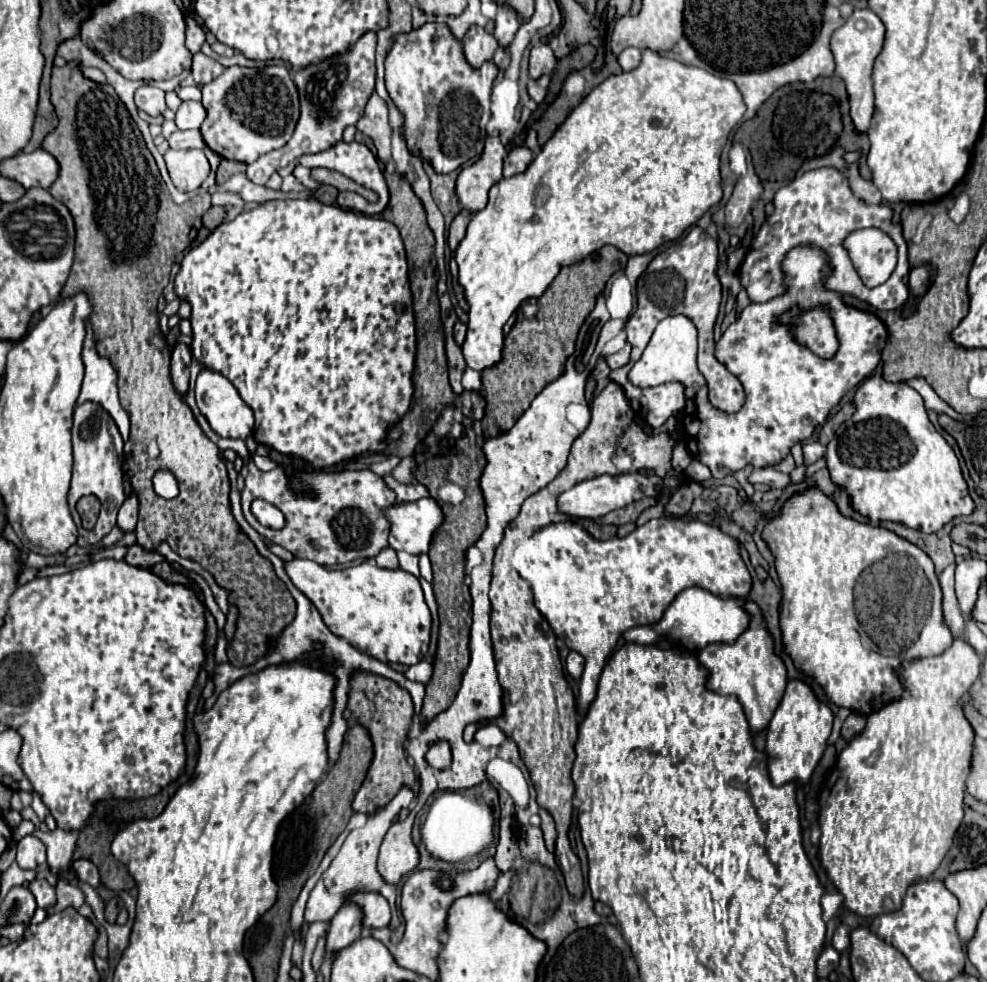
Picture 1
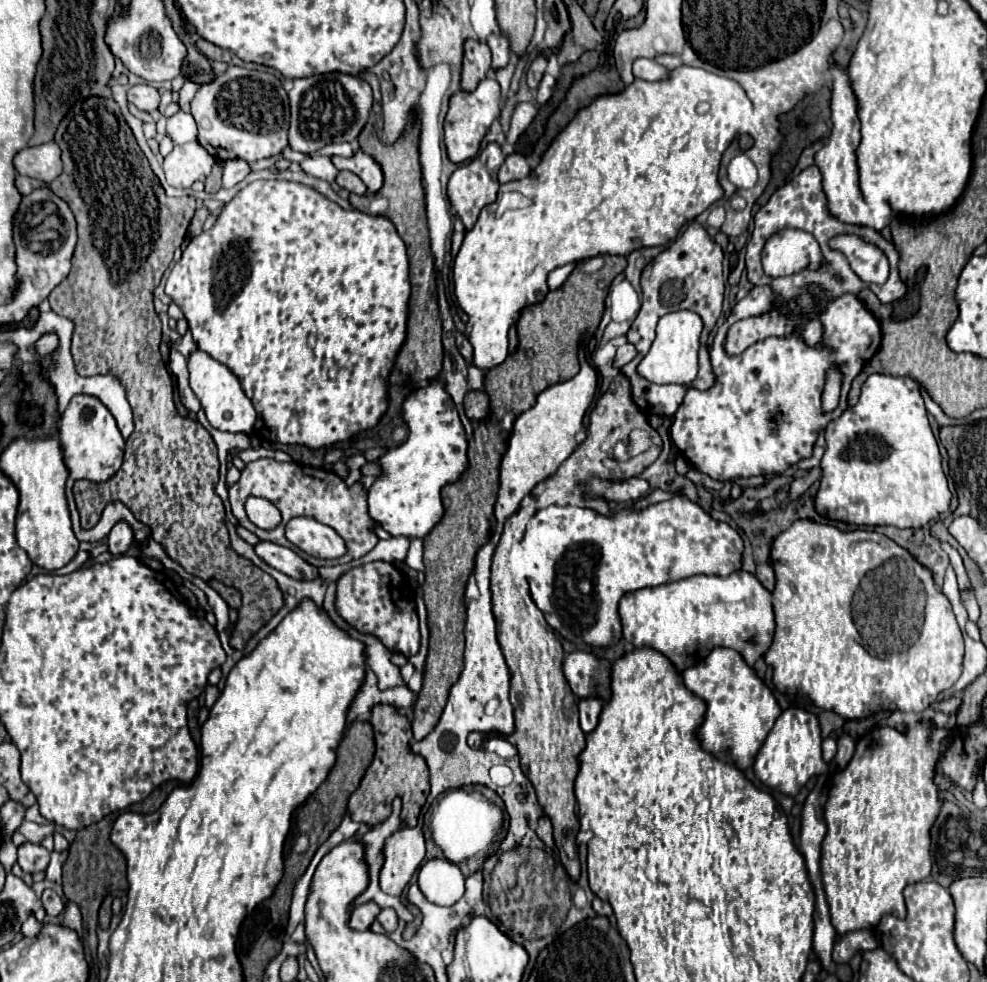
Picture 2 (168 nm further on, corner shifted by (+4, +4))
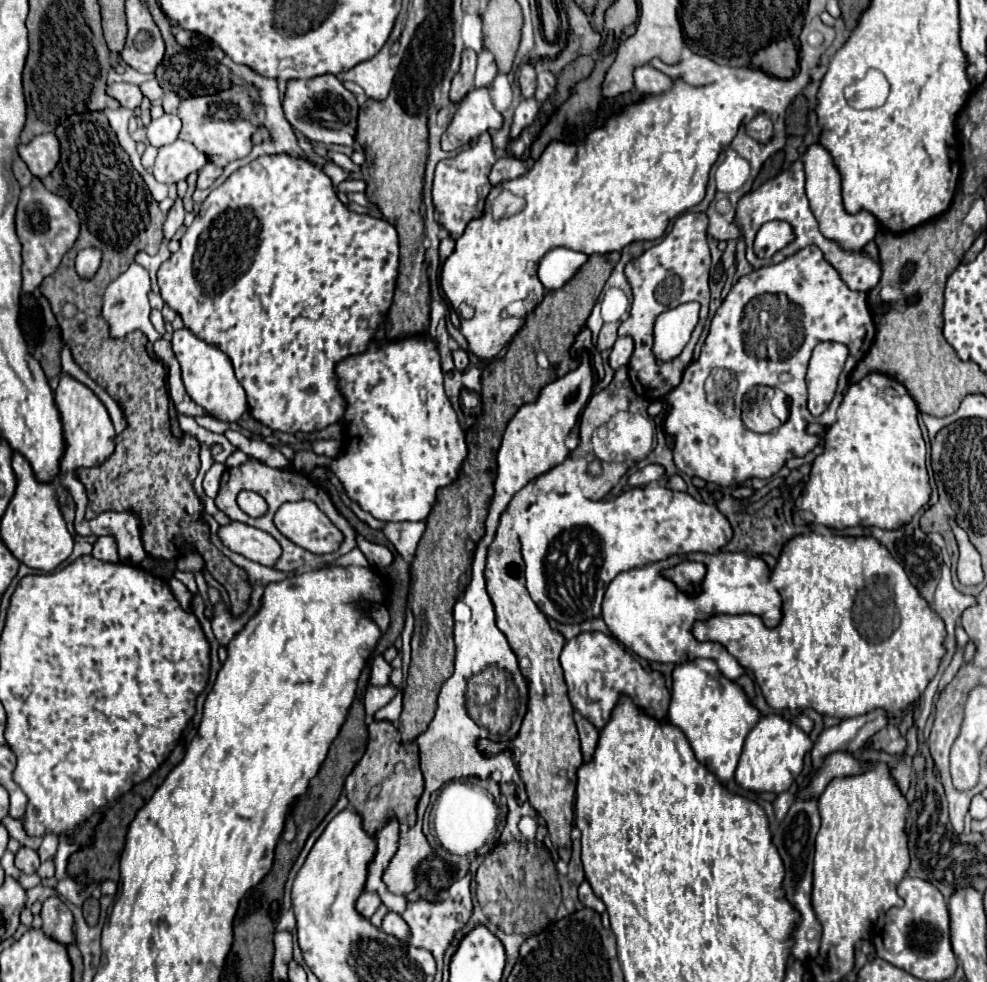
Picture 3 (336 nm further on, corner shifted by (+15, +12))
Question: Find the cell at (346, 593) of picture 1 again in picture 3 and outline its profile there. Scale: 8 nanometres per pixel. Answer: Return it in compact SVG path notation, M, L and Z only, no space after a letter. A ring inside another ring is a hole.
M230 522L218 528L218 538L226 548L246 556L262 566L274 566L280 558L280 544L264 530L248 526L244 522Z

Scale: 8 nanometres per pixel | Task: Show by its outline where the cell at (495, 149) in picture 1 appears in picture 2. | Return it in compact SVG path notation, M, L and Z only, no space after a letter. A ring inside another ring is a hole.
M489 142L479 156L475 156L471 162L459 166L451 174L449 184L447 184L447 196L451 200L453 212L463 220L463 224L465 224L467 230L473 228L473 224L475 224L481 208L487 206L487 204L491 204L491 202L495 202L497 190L499 190L497 172L499 172L499 166L503 164L503 160L505 160L505 156L501 152L501 146L497 142Z

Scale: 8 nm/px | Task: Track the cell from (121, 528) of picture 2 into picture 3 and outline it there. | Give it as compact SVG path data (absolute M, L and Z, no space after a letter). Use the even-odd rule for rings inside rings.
M100 536L98 542L94 544L94 552L92 552L94 558L102 560L102 562L118 562L118 548L116 548L116 542L112 540L112 536Z

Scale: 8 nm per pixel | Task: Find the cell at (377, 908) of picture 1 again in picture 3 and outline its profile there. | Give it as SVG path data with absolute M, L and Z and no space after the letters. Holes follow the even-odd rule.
M388 912L388 914L386 914L386 918L384 918L384 922L382 922L382 930L384 930L386 934L390 934L390 936L400 938L400 940L408 940L408 936L410 936L408 924L406 924L404 918L402 918L400 914L396 914L396 912Z

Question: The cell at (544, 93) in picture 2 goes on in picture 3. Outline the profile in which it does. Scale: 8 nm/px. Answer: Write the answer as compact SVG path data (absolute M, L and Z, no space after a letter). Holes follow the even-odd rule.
M548 70L538 74L538 88L536 88L536 100L546 102L556 90L556 76Z

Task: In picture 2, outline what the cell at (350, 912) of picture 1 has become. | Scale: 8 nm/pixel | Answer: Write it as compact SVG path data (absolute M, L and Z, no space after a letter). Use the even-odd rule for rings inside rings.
M365 902L361 906L355 906L351 908L351 914L349 914L349 926L353 930L367 930L373 924L377 912L379 912L379 906L375 902Z

